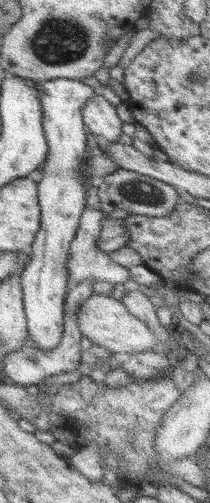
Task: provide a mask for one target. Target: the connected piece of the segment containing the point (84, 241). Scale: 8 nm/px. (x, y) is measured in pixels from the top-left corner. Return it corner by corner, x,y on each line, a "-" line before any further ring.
85,207
80,214
77,230
71,239
68,246
67,260
64,267
66,270
66,285
73,286
79,284
84,280
92,280
92,282
109,282
109,284
121,284
129,280
129,273
127,268
111,261
109,255
100,251
96,245
97,237
101,230
101,221
105,214
95,209
88,209

